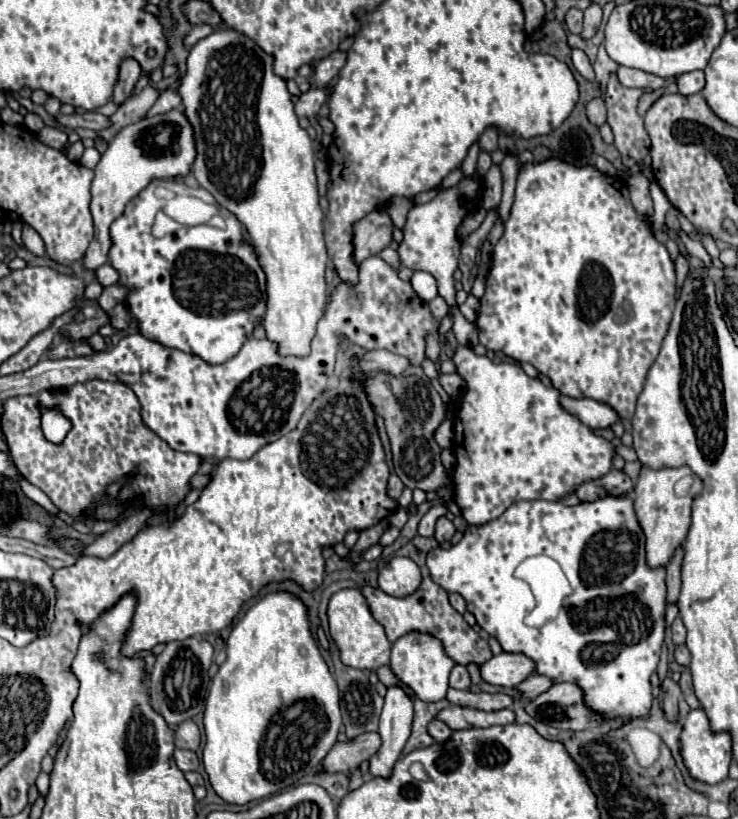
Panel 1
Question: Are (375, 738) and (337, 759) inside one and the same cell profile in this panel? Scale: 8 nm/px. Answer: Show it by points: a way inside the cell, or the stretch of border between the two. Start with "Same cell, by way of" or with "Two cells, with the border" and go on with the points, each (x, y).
Same cell, by way of (354, 748)

